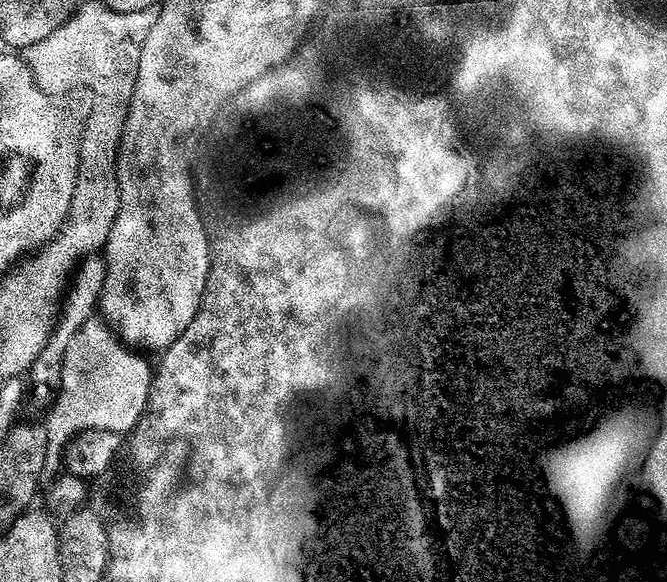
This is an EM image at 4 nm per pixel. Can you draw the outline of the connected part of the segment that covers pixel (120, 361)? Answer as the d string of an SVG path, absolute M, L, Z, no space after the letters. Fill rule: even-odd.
M103 319L82 322L62 358L56 405L46 421L49 449L63 449L81 432L131 433L141 418L142 394L147 393L154 371L139 355L143 356L123 343Z

